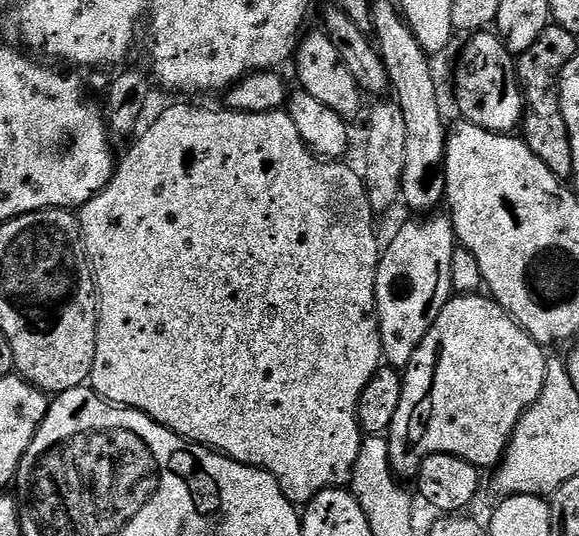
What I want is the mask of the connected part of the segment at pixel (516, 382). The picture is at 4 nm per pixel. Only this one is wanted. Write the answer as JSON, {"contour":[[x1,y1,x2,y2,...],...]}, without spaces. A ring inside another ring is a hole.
{"contour":[[476,292,450,297,404,370,403,399,399,399,395,423,391,423,387,434,391,463,398,478,416,478,421,461,440,453,462,457,482,471,500,466,519,419,537,402,543,391,547,372,546,350,492,296,481,296]]}

